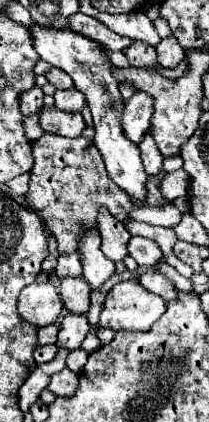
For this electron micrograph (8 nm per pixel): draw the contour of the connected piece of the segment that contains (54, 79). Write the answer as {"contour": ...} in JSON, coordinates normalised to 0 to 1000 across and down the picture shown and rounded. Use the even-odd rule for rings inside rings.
{"contour":[[[239,161],[220,175],[220,190],[258,204],[258,209],[297,209],[297,213],[325,213],[325,209],[354,209],[344,199],[344,185],[325,175],[306,175],[287,161]]]}

